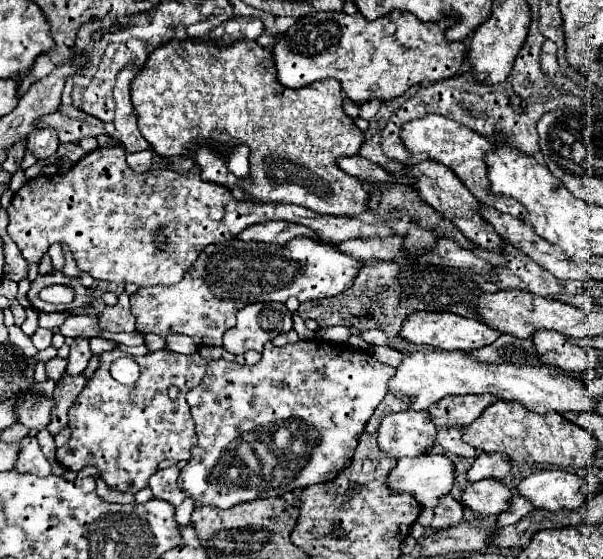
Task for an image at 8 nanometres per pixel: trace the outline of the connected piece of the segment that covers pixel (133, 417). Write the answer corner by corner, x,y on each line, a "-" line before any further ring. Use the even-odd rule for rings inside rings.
118,349
102,353
100,367
68,411
72,435
64,447
56,449
56,461
70,471
94,465
110,489
138,493
148,485
148,479
156,473
160,461
190,459
190,449
196,445
196,431
186,393
202,381
206,361
198,353
180,355
168,349
154,351
144,357
134,357
140,365
140,379
134,385
122,385
110,375
110,365
118,357
122,357
122,351
-
170,385
180,389
178,401
170,401

